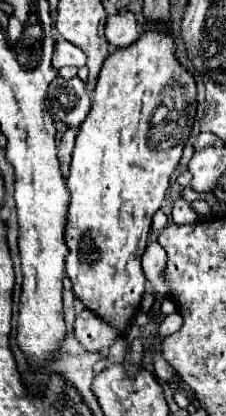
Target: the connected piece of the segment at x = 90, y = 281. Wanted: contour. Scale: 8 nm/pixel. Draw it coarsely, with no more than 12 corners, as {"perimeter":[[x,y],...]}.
{"perimeter":[[164,30],[114,50],[70,164],[66,274],[128,336],[196,116]]}

